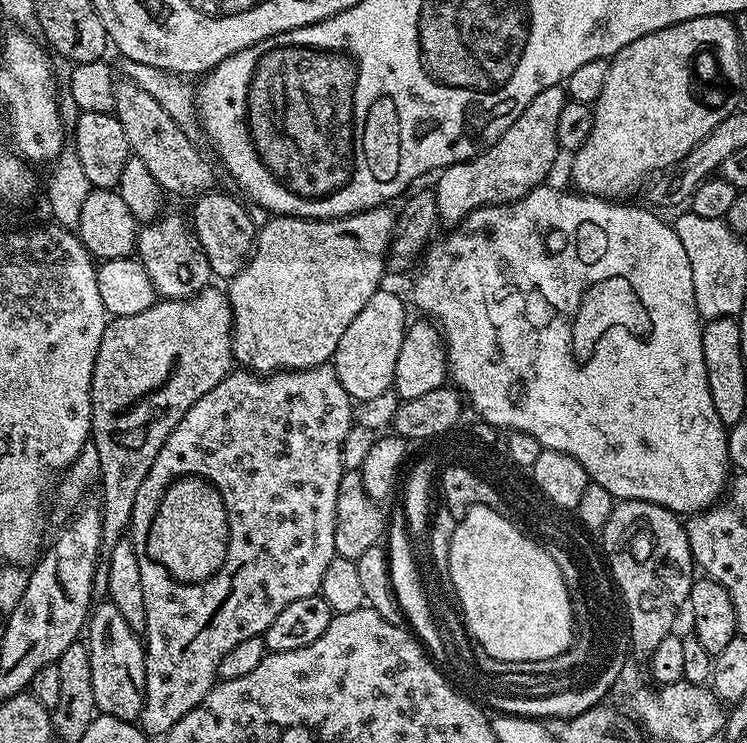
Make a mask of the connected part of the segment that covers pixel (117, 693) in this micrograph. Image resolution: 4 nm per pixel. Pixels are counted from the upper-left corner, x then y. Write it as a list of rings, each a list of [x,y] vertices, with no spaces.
[[[100,602],[91,609],[86,643],[90,650],[90,674],[93,675],[97,713],[119,720],[139,721],[146,694],[145,645],[116,604]]]

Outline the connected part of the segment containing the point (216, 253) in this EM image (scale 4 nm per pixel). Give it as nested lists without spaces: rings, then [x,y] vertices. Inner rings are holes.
[[[219,190],[205,192],[204,195],[195,197],[193,204],[196,205],[192,208],[190,223],[206,254],[206,262],[213,277],[231,278],[238,275],[252,254],[258,231],[258,226],[250,218],[248,208]]]

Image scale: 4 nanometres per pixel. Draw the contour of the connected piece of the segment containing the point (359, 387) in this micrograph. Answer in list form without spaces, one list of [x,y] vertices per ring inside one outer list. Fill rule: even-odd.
[[[381,290],[362,306],[354,322],[346,326],[346,334],[338,341],[338,350],[331,358],[330,367],[338,374],[342,390],[354,402],[378,398],[378,394],[392,388],[394,366],[398,366],[398,350],[402,350],[404,329],[410,323],[410,315],[404,304],[392,292]]]

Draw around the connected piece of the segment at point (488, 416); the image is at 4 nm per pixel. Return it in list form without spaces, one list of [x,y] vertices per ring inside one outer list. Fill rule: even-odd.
[[[541,186],[531,188],[522,198],[511,200],[508,204],[487,204],[485,208],[475,208],[465,220],[461,220],[459,225],[451,229],[449,236],[433,239],[423,253],[422,261],[424,265],[420,268],[420,273],[416,276],[416,285],[412,288],[412,300],[416,303],[417,313],[423,314],[429,321],[435,322],[440,330],[440,335],[444,341],[445,349],[448,353],[448,370],[450,380],[453,385],[462,393],[465,401],[485,420],[488,424],[493,424],[496,428],[511,430],[514,432],[525,432],[534,438],[538,438],[541,449],[549,448],[570,454],[586,470],[588,479],[597,483],[603,489],[615,497],[617,501],[641,500],[642,502],[654,502],[661,504],[663,508],[677,514],[695,514],[703,512],[704,509],[713,507],[725,495],[726,485],[730,480],[730,461],[728,458],[728,433],[729,429],[718,418],[718,410],[714,410],[714,402],[710,398],[710,382],[706,378],[706,362],[702,354],[702,317],[698,314],[696,303],[694,302],[694,278],[690,278],[690,261],[686,258],[686,250],[682,242],[678,242],[678,234],[671,223],[659,220],[655,216],[655,211],[647,207],[635,208],[632,202],[613,202],[605,200],[602,196],[586,196],[577,194],[575,191],[567,190],[563,192],[560,188],[548,188]]]

